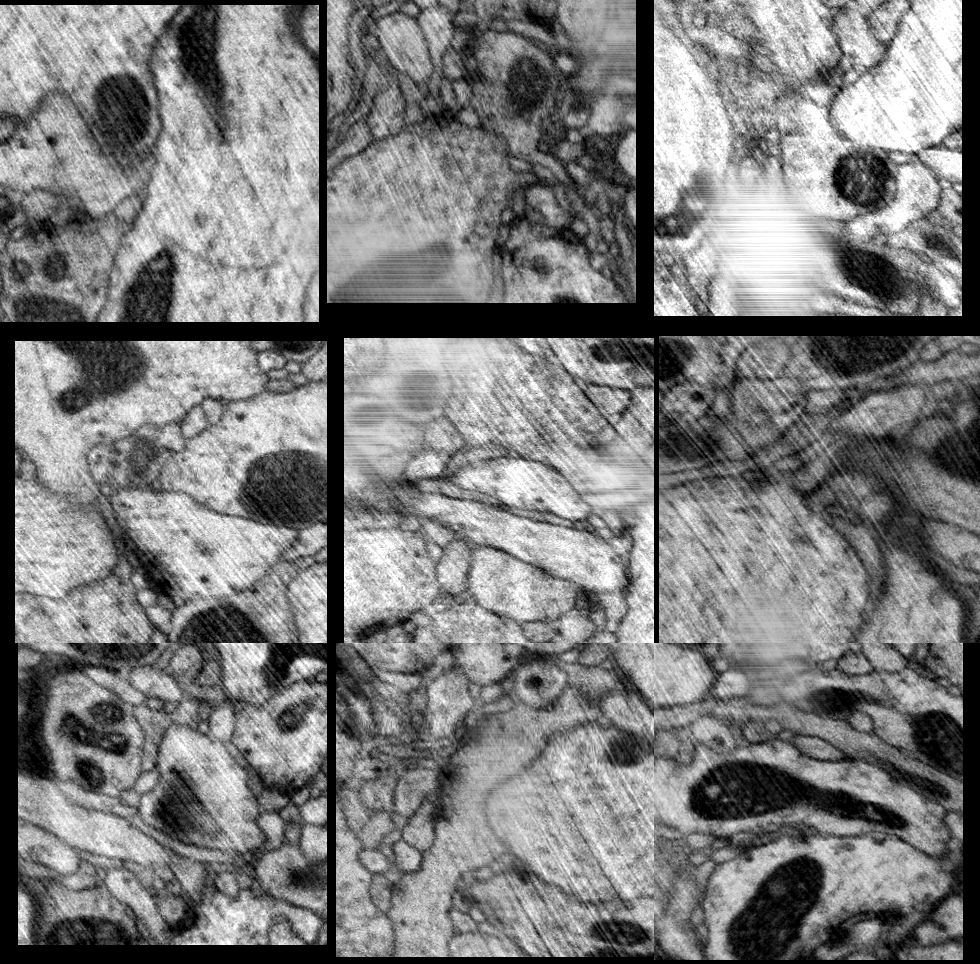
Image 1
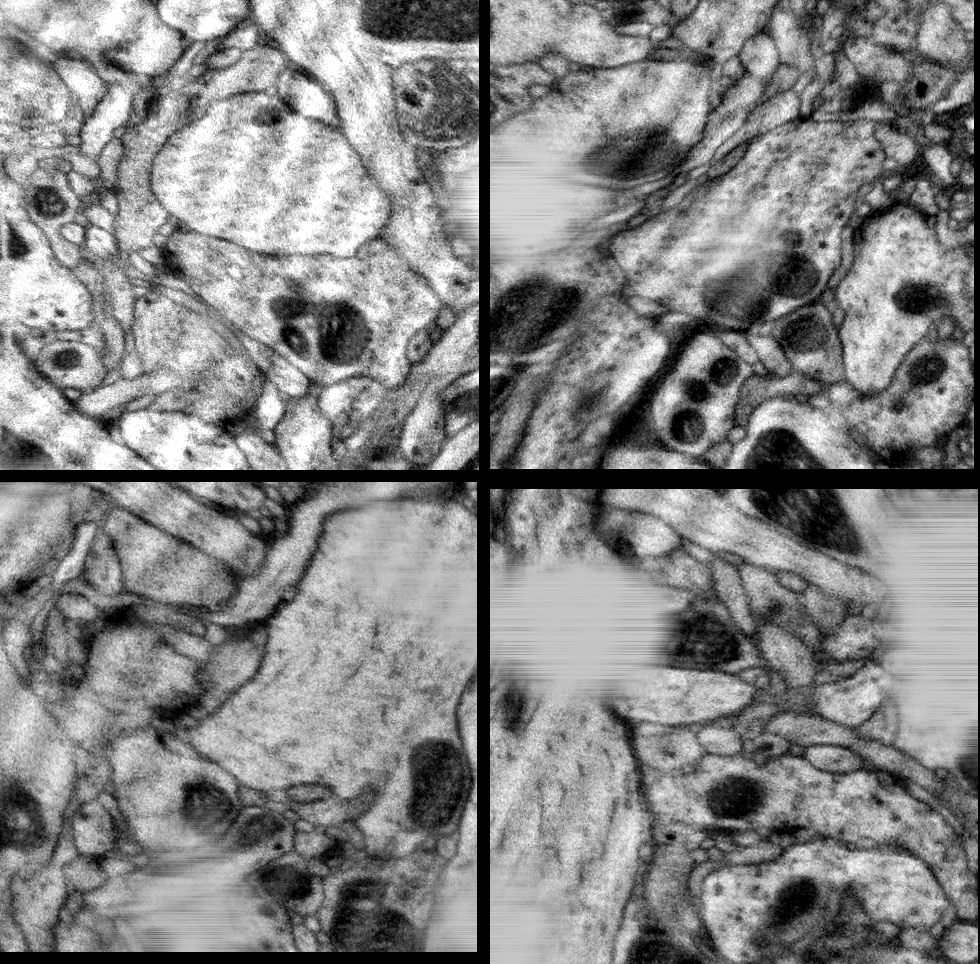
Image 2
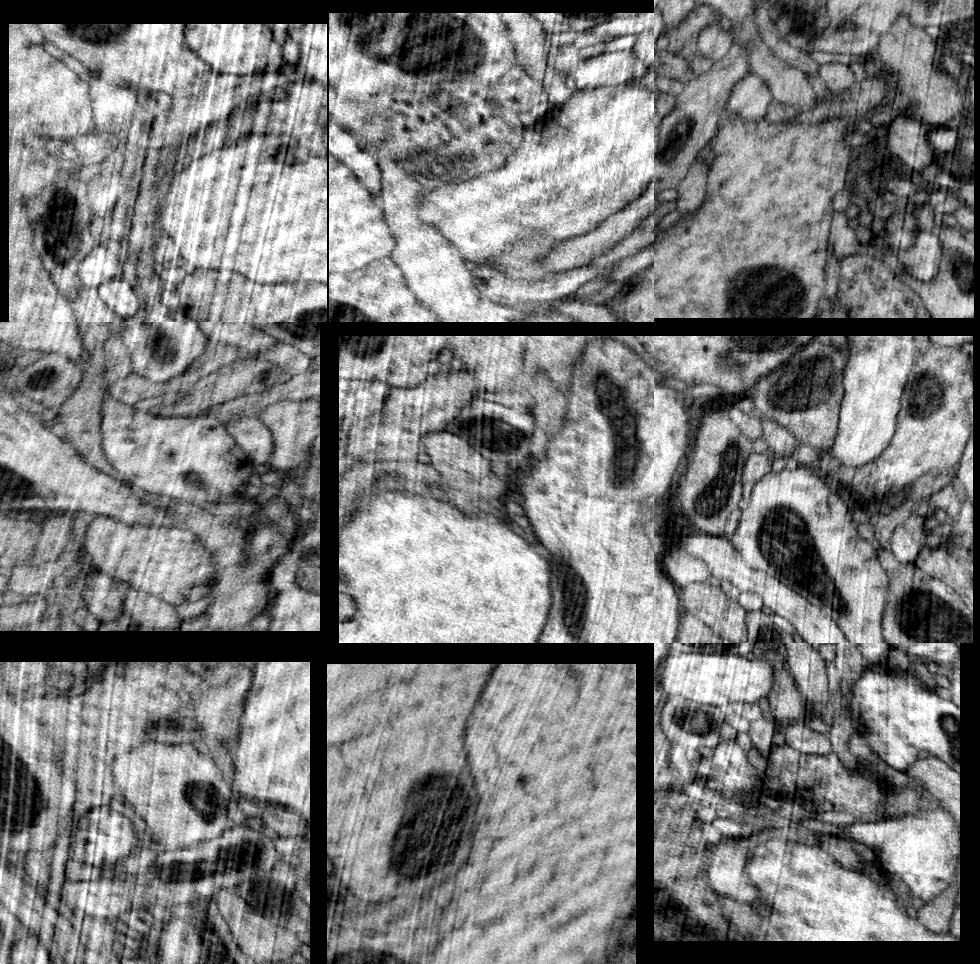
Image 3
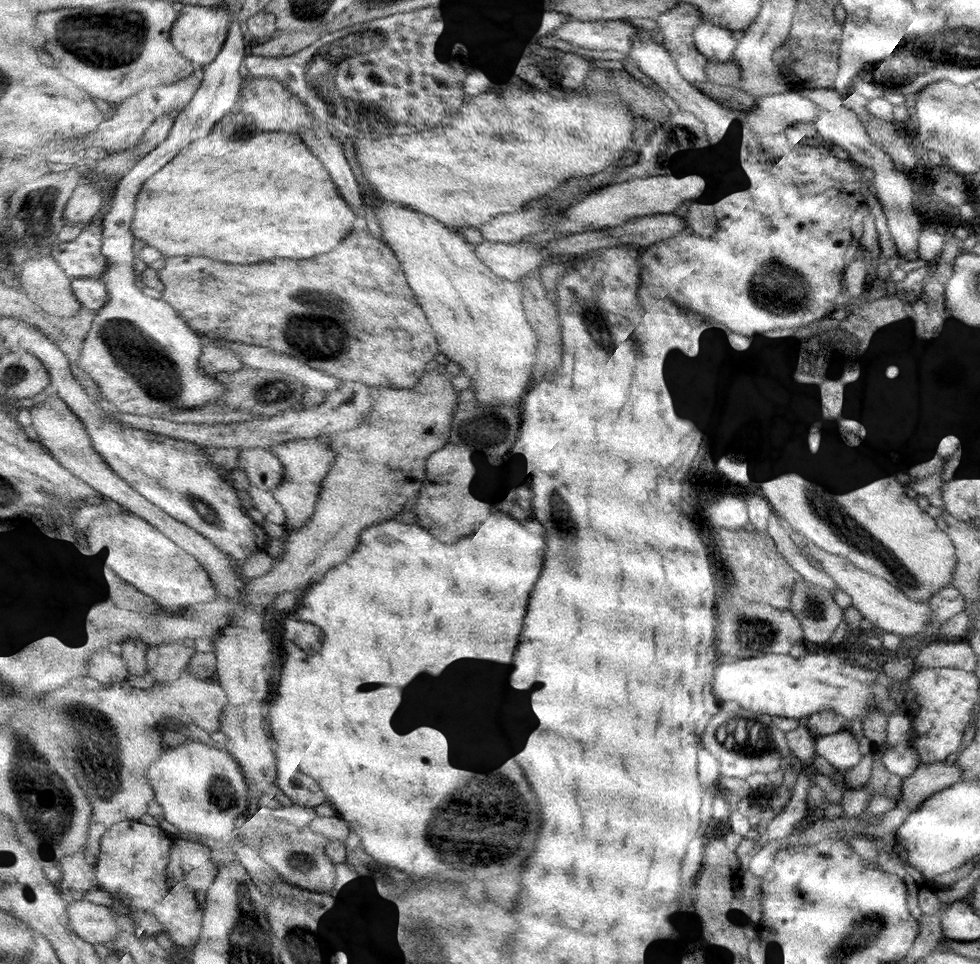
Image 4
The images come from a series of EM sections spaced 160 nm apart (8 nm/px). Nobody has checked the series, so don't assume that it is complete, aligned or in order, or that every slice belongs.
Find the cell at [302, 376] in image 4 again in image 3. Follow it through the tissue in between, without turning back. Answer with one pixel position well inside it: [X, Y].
[225, 329]

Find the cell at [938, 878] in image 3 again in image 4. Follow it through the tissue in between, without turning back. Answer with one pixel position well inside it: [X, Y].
[952, 826]

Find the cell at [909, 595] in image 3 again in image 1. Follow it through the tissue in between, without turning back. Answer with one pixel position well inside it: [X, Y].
[285, 872]

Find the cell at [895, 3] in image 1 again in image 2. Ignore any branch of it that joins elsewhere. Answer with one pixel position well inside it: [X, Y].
[237, 663]

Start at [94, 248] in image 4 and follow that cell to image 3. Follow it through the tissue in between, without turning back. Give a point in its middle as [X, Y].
[100, 267]

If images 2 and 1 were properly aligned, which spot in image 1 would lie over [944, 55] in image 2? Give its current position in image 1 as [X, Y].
[584, 68]

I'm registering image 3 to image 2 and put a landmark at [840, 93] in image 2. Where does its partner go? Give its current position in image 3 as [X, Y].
[805, 95]

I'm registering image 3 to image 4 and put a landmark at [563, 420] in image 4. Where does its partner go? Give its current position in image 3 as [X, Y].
[566, 445]

